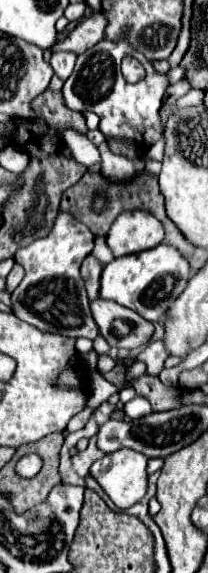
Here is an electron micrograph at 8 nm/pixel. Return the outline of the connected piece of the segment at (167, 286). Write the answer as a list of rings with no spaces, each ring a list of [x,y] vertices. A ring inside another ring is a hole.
[[[160,244],[156,248],[108,262],[100,276],[100,298],[128,306],[148,322],[160,322],[160,314],[166,314],[170,304],[184,292],[190,276],[192,270],[186,258],[182,258],[176,248]]]

